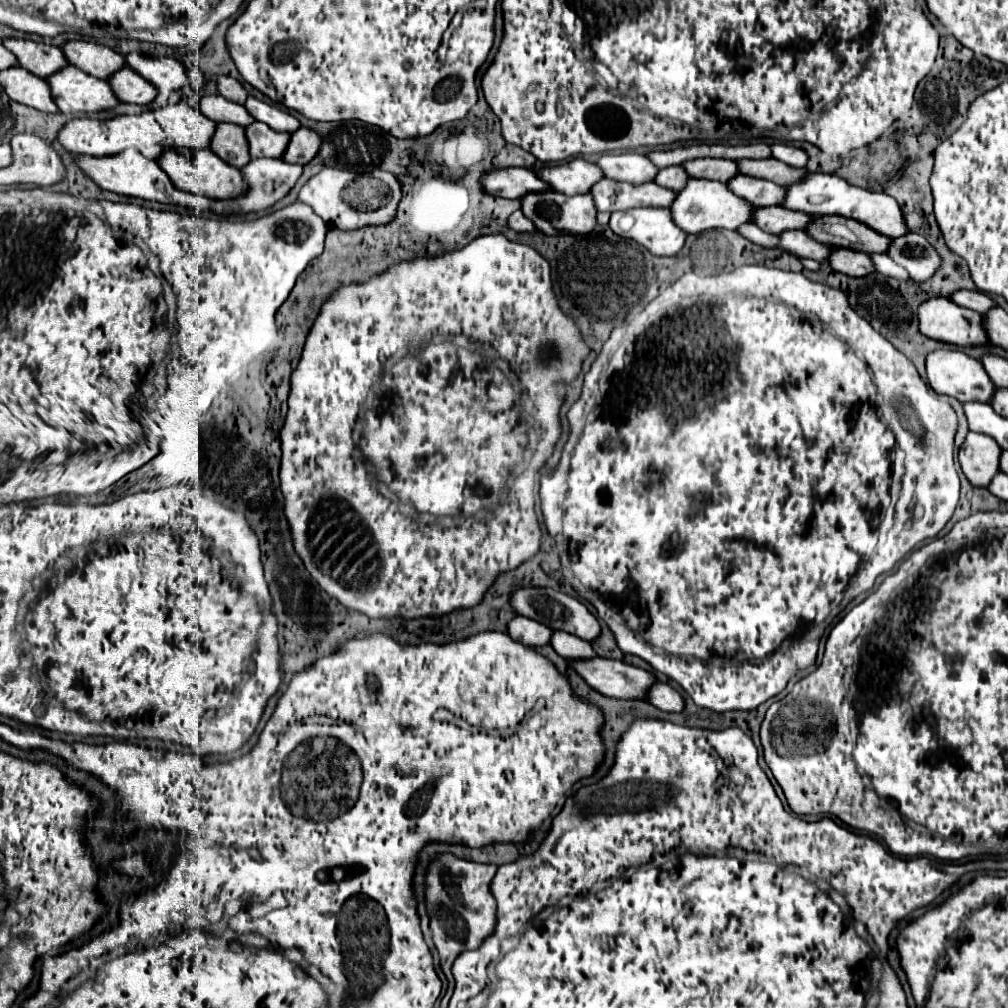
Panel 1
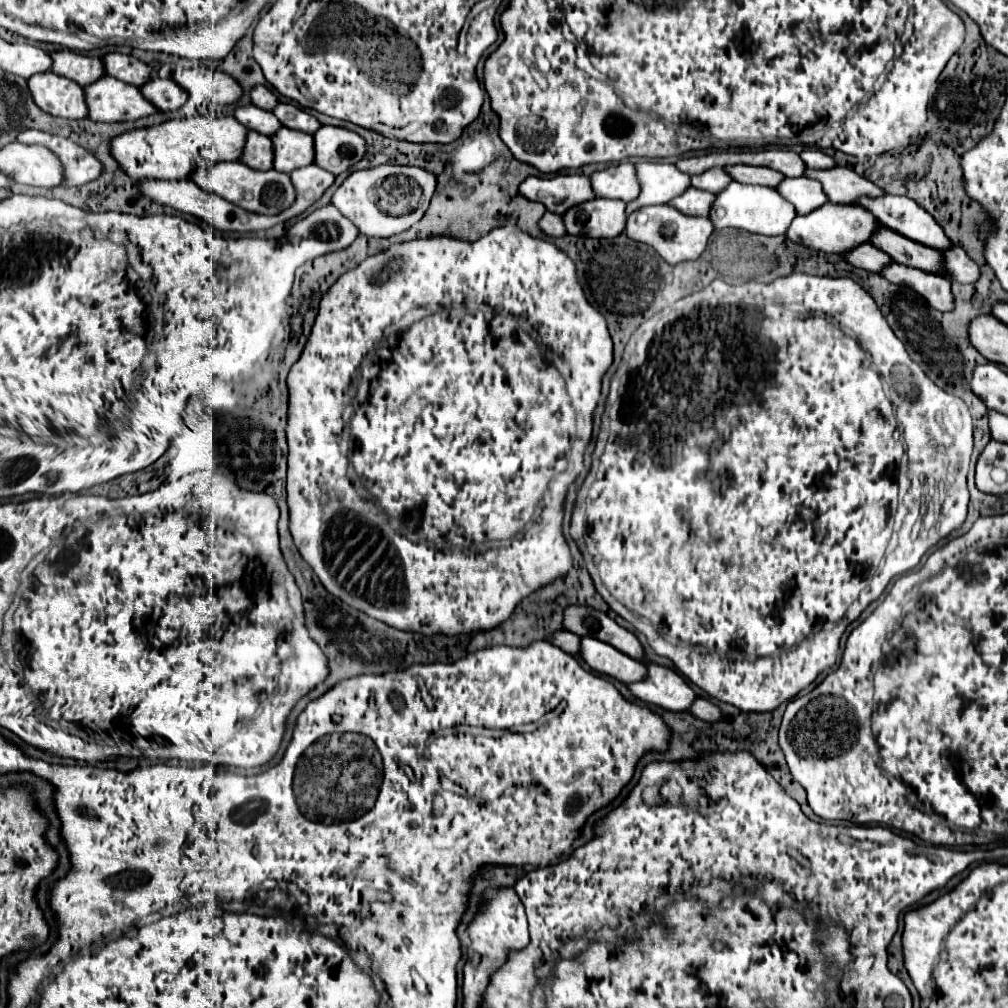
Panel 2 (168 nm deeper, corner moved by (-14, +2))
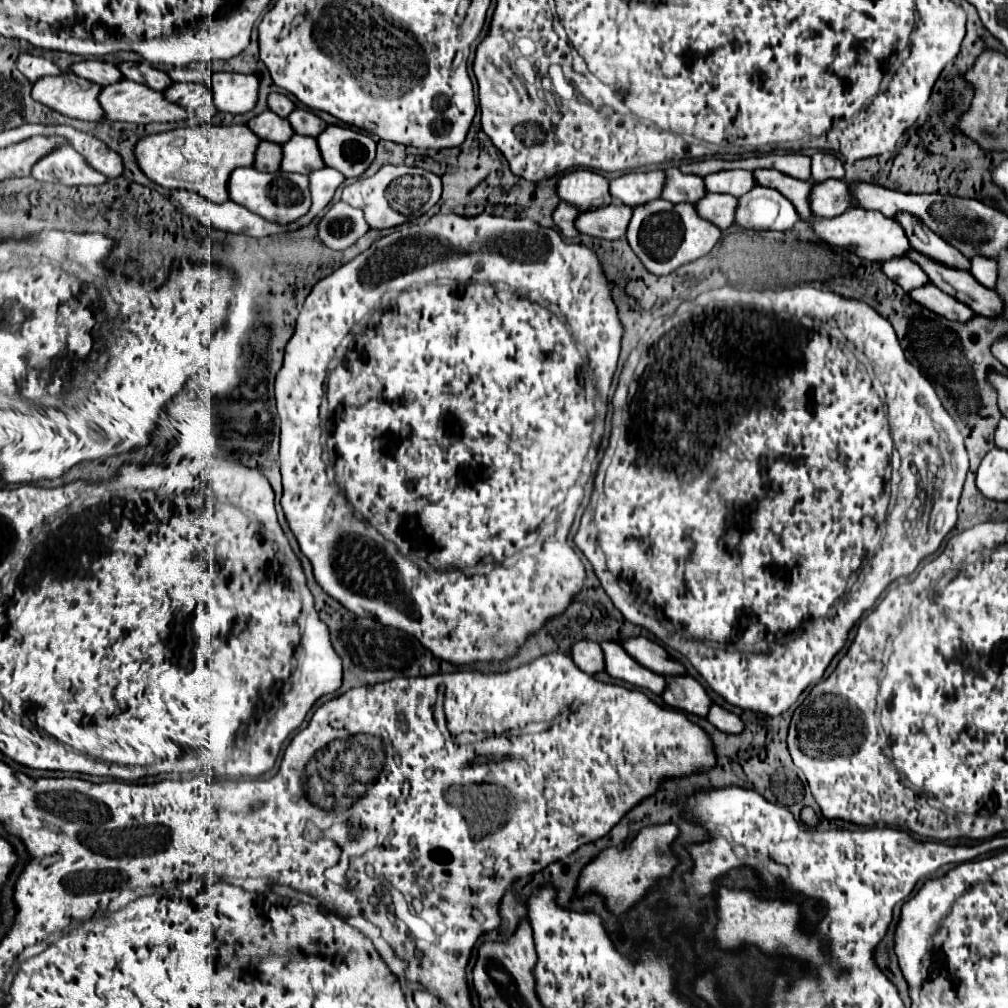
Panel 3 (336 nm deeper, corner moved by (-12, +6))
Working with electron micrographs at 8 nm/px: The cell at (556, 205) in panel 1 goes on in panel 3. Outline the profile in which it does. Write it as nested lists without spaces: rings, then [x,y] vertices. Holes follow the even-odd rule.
[[[609,204],[605,208],[583,212],[577,218],[577,228],[581,234],[605,238],[605,240],[617,240],[617,238],[625,236],[629,218],[631,218],[629,206]]]

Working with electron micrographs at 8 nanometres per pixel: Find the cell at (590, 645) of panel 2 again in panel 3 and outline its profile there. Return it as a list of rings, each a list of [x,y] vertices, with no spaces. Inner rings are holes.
[[[603,642],[601,644],[605,654],[605,670],[609,676],[629,682],[637,688],[647,688],[653,694],[661,696],[661,690],[665,690],[665,678],[661,674],[655,674],[641,666],[637,660],[633,660],[621,644],[615,642]]]

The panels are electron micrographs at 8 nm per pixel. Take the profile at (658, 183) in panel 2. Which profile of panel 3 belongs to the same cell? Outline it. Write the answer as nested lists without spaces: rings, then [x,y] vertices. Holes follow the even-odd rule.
[[[669,168],[665,170],[667,180],[665,180],[665,188],[661,198],[669,200],[669,202],[691,202],[697,204],[705,194],[705,184],[701,176],[693,176],[693,174],[683,174],[679,172],[679,168]]]

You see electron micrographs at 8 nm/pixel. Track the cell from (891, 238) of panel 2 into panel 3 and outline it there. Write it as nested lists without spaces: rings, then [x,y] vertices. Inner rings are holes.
[[[909,250],[909,258],[925,270],[941,292],[965,302],[973,312],[985,318],[997,318],[1001,314],[1001,298],[997,298],[997,292],[981,286],[969,272],[937,264],[915,250]]]

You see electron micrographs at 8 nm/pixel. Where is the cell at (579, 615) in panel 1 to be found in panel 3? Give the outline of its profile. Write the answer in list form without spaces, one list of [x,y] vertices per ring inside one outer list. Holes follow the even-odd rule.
[[[643,636],[639,638],[629,638],[621,644],[625,648],[625,652],[635,658],[639,664],[643,664],[645,668],[653,670],[655,674],[687,674],[685,666],[677,660],[673,660],[663,646],[659,646],[657,642],[651,642]]]

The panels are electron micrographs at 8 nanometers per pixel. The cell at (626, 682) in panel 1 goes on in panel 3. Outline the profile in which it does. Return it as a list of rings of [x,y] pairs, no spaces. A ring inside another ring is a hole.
[[[667,676],[667,690],[663,692],[663,700],[671,708],[677,708],[701,718],[709,714],[709,706],[713,704],[705,688],[691,676]]]

